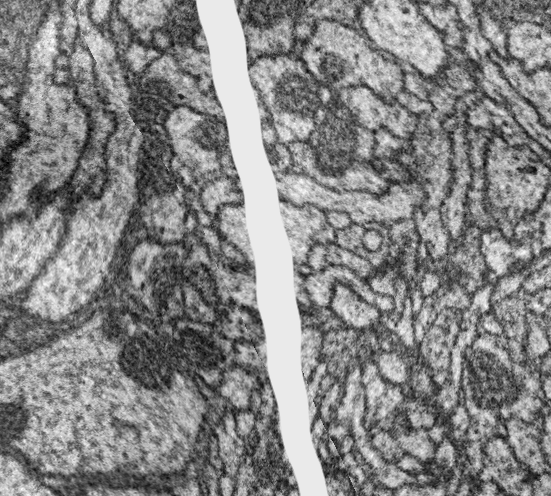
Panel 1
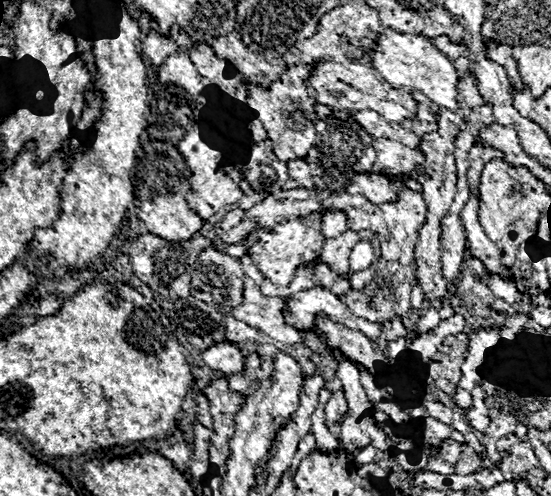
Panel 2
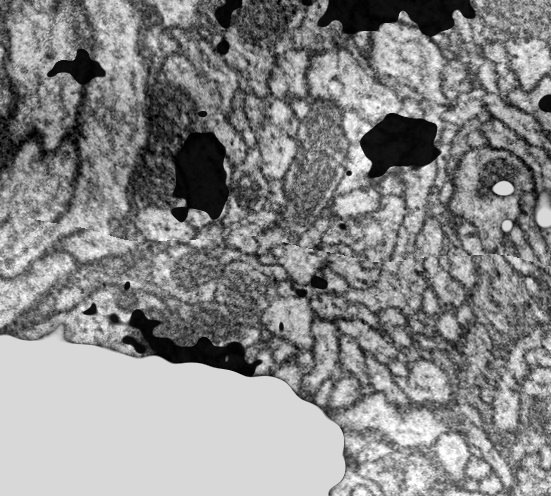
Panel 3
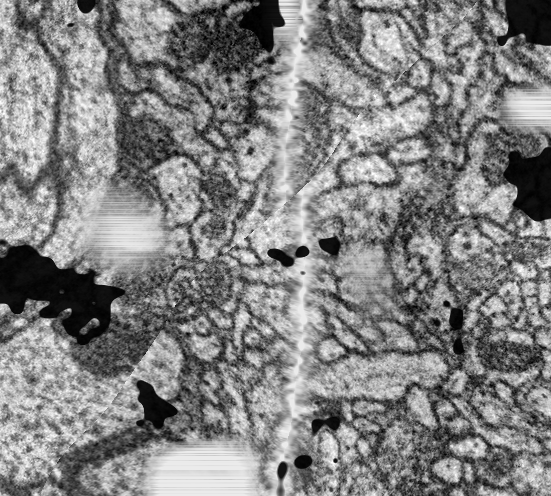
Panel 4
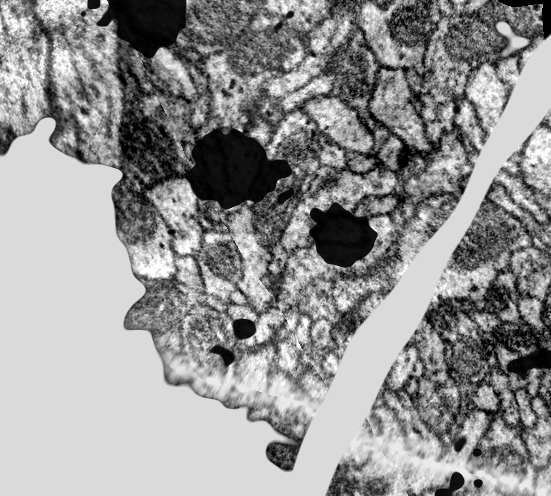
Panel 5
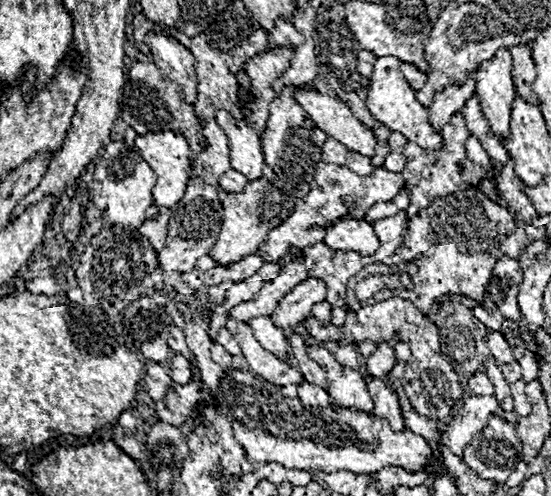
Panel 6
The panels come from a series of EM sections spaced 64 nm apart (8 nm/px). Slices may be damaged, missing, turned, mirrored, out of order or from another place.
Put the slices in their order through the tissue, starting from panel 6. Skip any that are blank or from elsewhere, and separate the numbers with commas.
6, 5, 4, 3, 2, 1

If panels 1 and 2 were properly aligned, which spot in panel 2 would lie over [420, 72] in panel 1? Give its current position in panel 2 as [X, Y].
[429, 96]

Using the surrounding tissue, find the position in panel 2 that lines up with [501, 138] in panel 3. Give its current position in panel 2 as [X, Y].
[518, 155]

